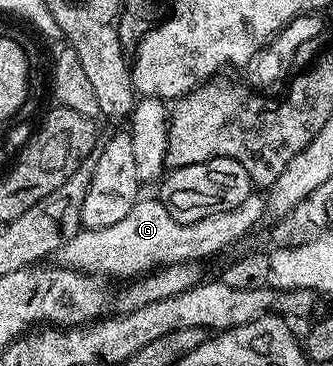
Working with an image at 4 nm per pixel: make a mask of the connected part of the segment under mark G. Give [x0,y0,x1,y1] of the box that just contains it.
[54,194,266,281]

